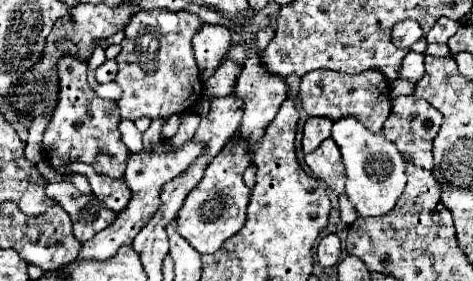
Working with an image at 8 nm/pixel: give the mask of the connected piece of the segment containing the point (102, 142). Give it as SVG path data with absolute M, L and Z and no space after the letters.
M74 55L60 57L58 79L60 99L44 133L44 151L50 157L50 163L64 165L64 161L84 161L98 173L104 173L108 177L122 177L126 169L128 149L120 139L120 109L116 101L100 99L92 91L86 81L86 63Z

